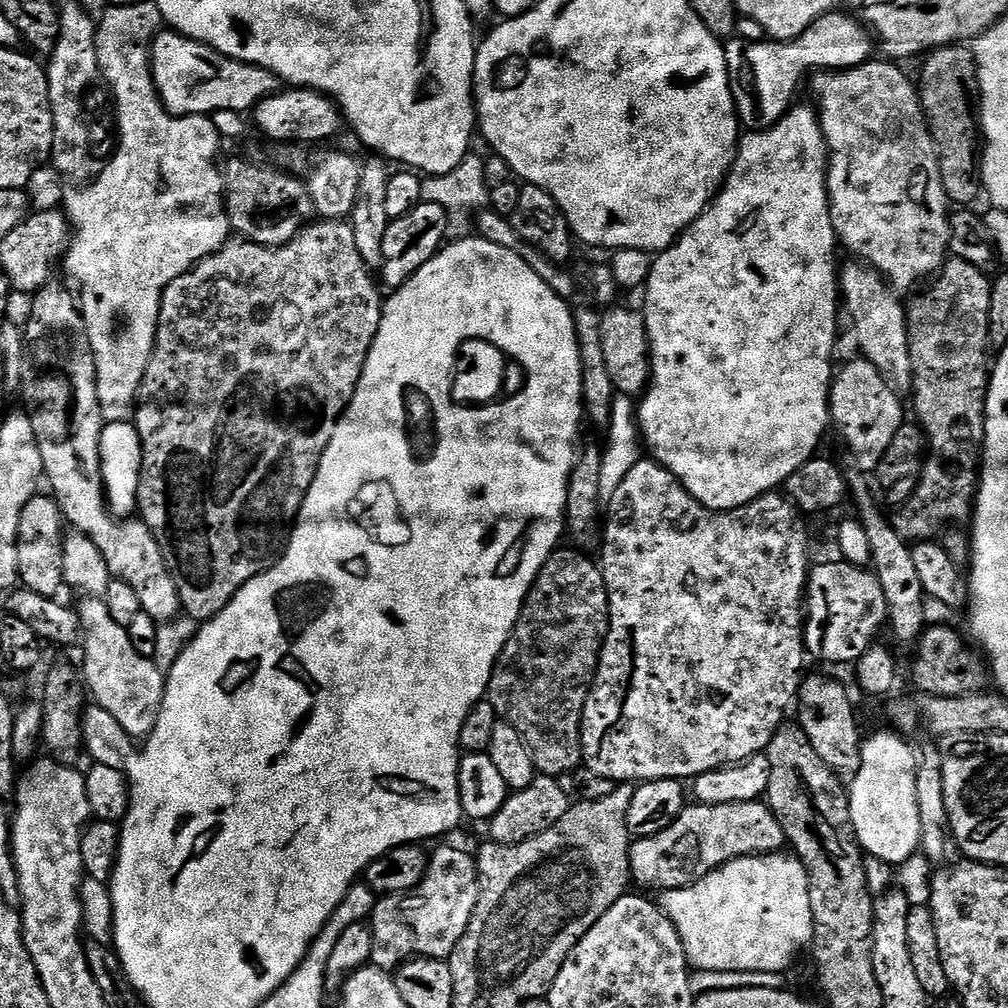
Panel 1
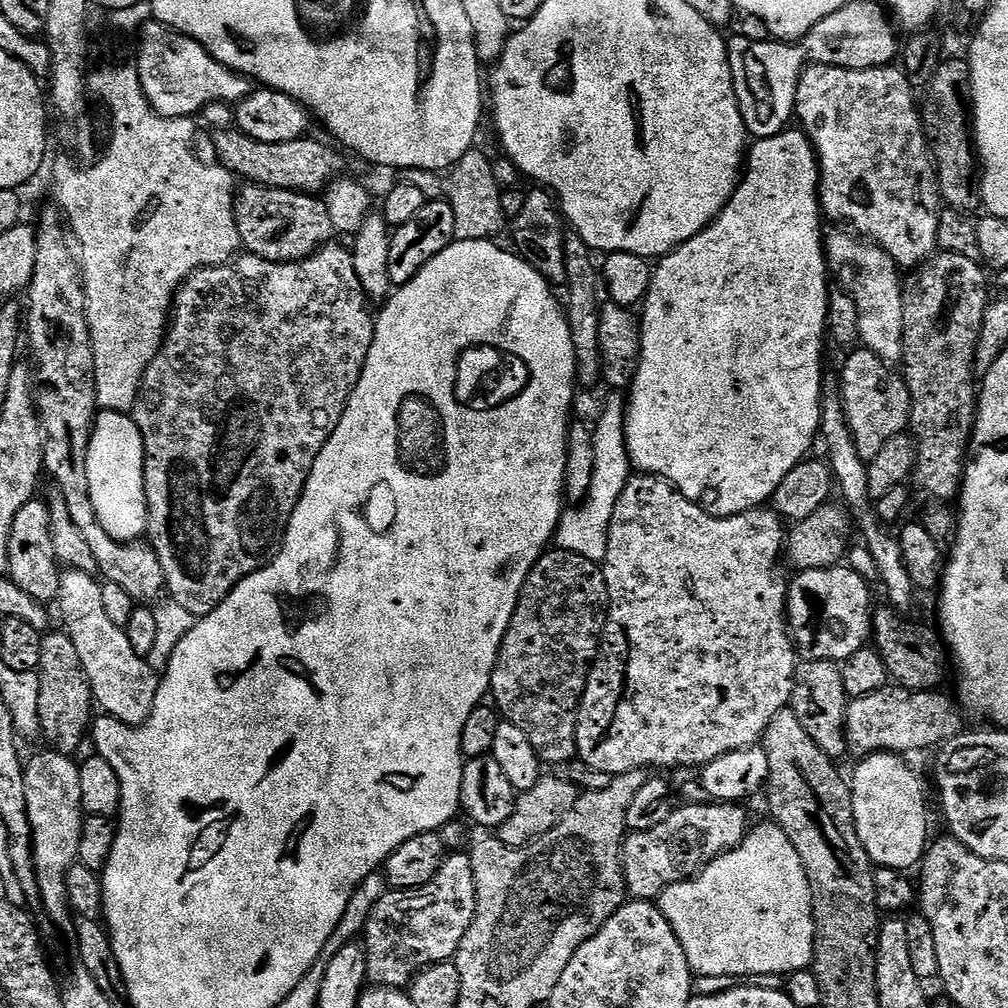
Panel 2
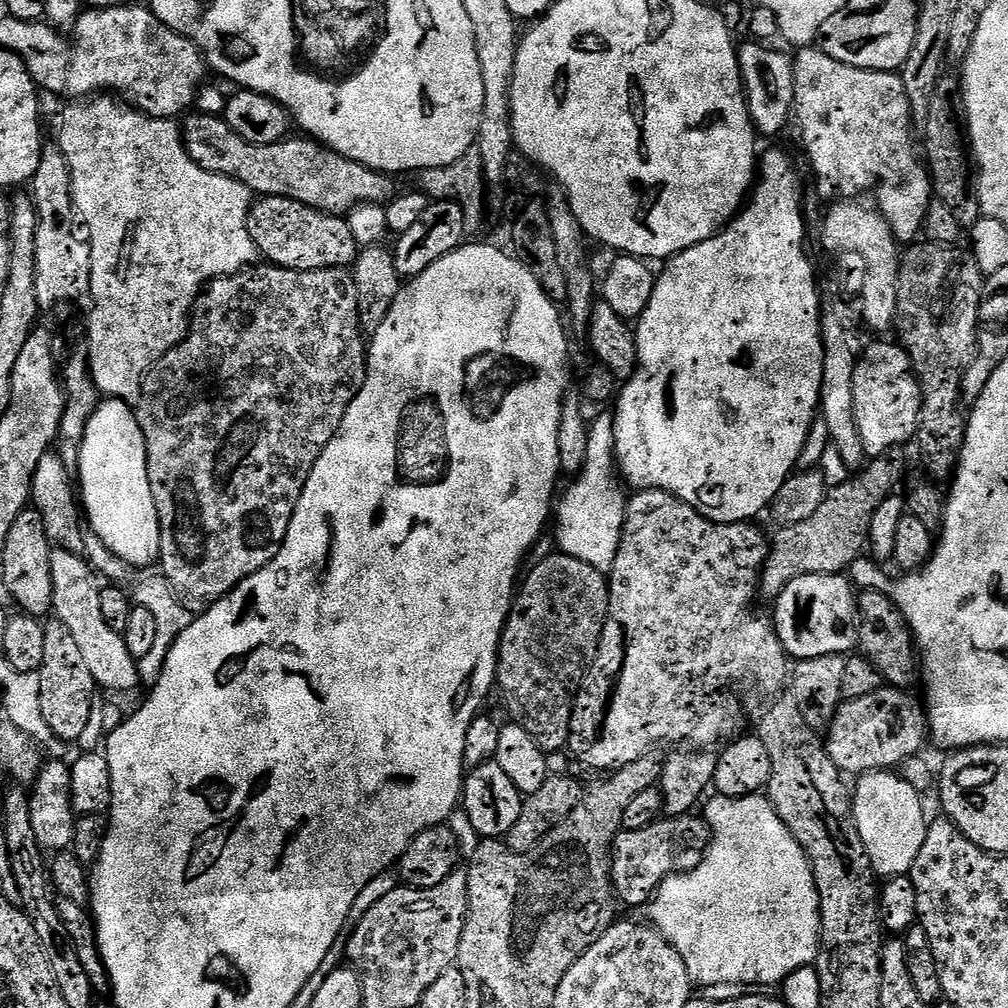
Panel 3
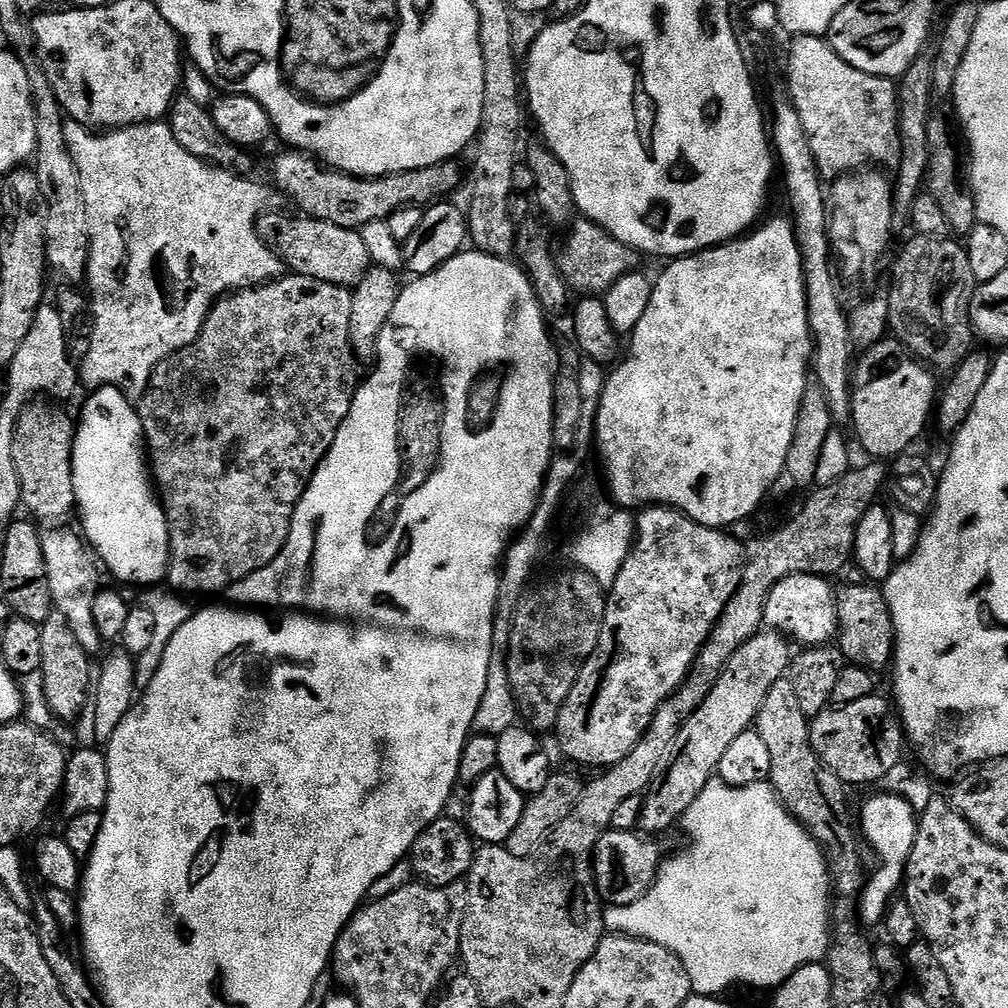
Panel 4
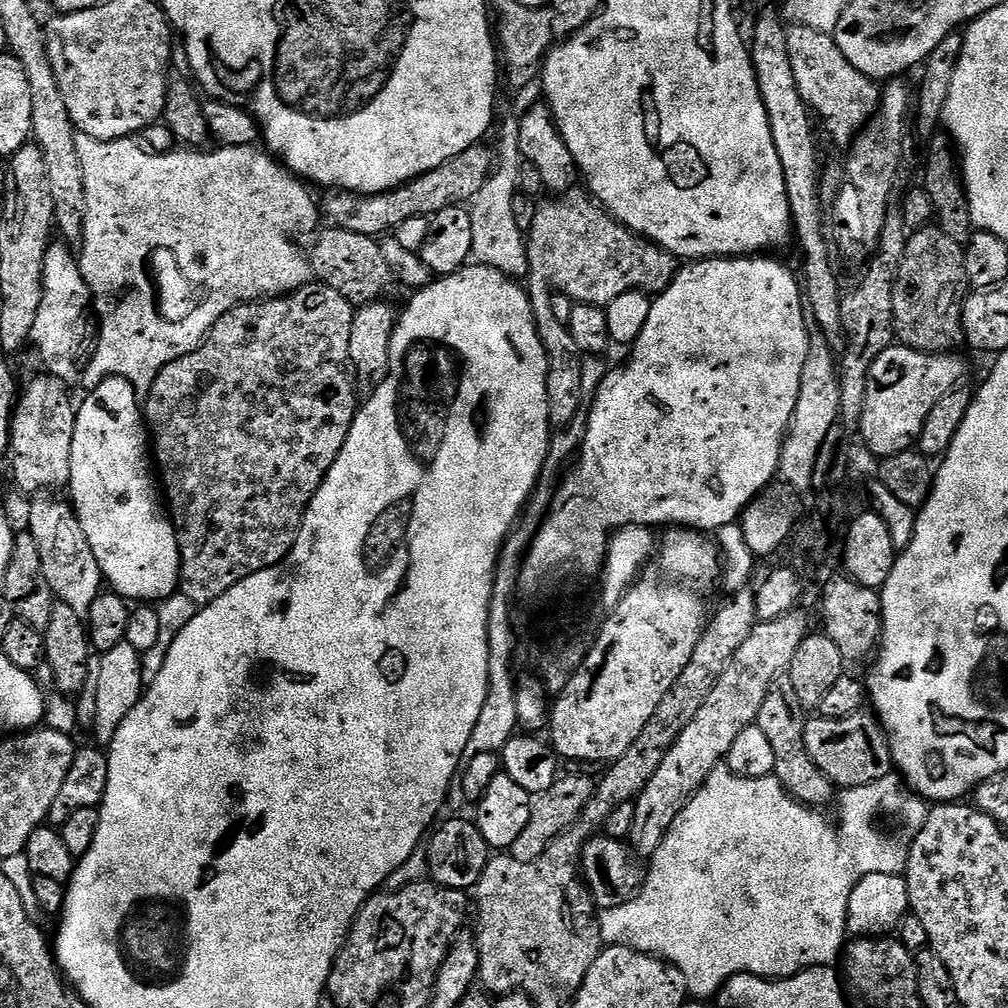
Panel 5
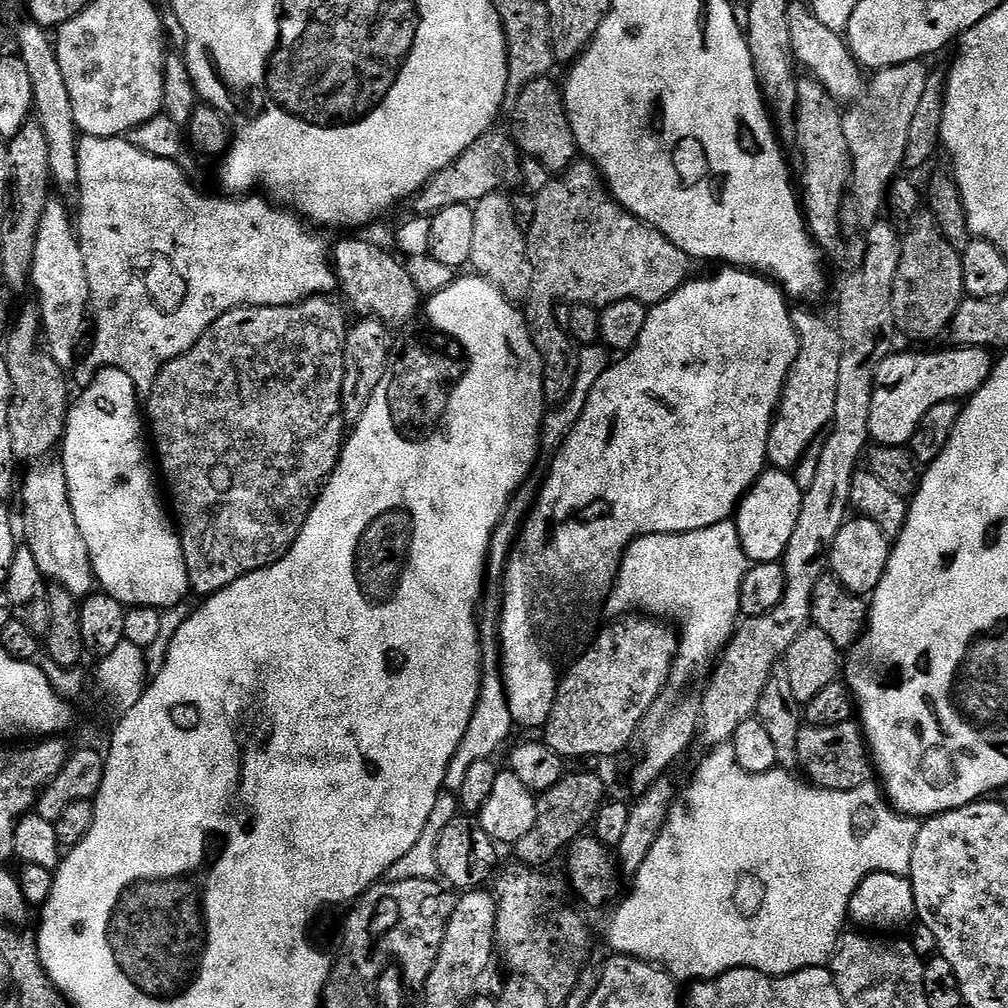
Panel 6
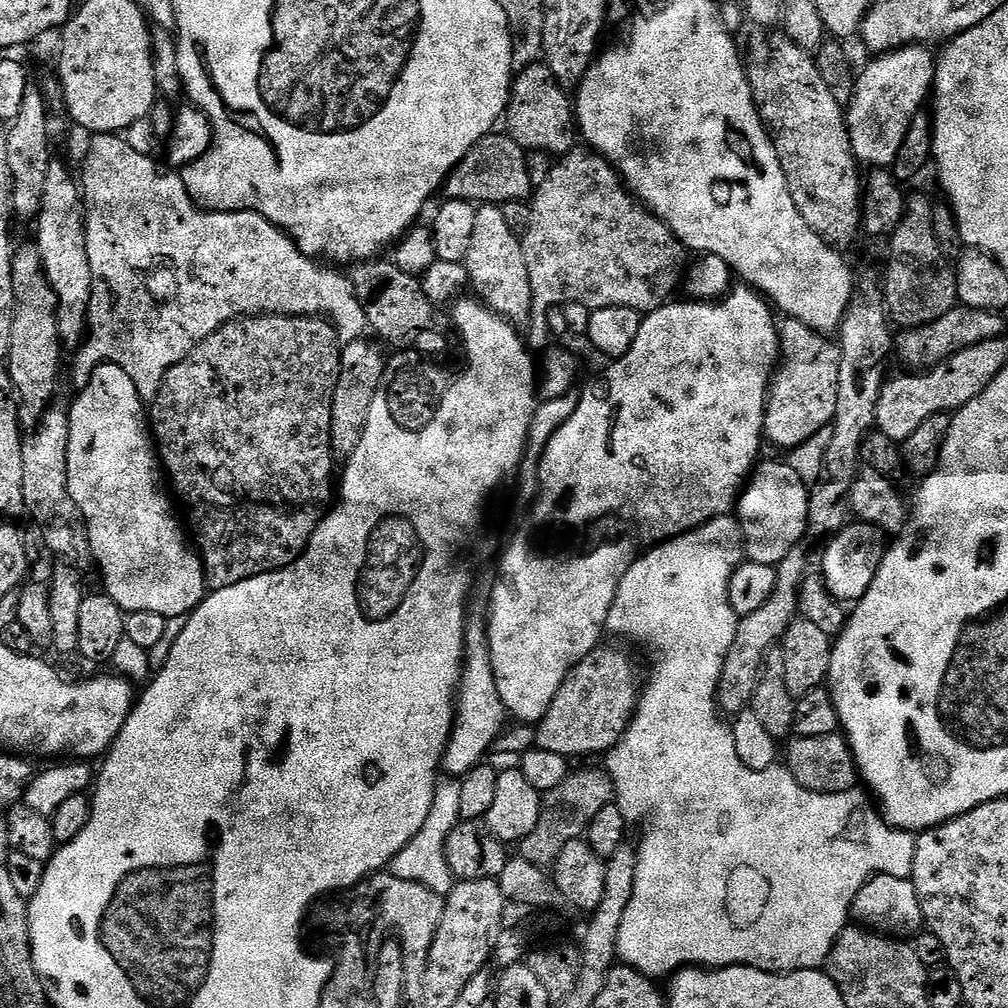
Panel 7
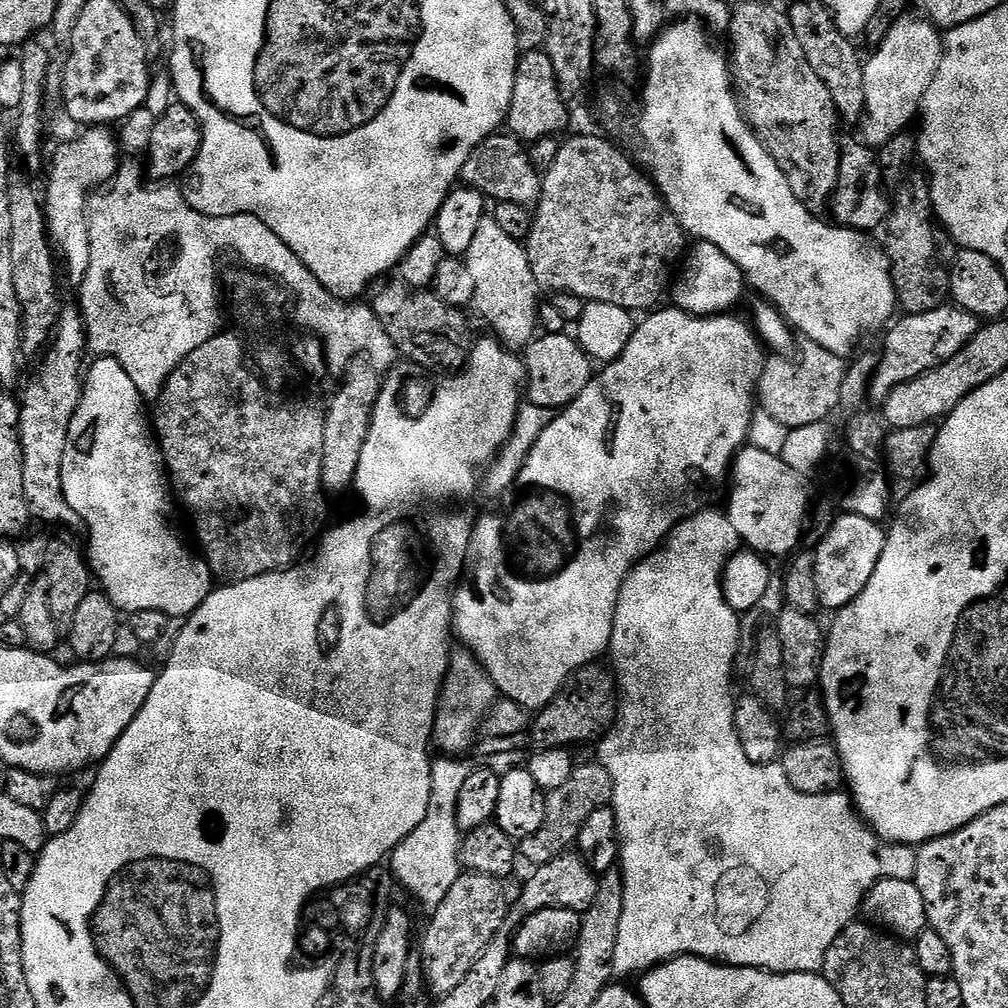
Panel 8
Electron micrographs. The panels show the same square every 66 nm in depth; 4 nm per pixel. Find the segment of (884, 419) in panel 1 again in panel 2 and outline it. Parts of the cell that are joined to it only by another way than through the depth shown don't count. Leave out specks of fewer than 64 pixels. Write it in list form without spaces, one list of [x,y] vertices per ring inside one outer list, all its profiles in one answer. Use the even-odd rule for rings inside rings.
[[[863,346],[847,354],[848,361],[838,372],[840,396],[844,399],[846,418],[856,439],[858,454],[862,454],[865,462],[871,462],[887,440],[909,427],[912,399],[908,393],[908,383],[897,369],[896,372],[892,369],[895,367],[889,361]]]

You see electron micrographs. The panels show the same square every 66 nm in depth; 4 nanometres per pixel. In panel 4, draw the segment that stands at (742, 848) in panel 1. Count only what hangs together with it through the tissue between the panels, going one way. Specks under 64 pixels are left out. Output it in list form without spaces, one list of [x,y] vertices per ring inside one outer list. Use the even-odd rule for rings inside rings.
[[[609,830],[598,838],[596,849],[592,855],[592,869],[598,886],[598,892],[605,905],[614,908],[625,908],[638,898],[642,898],[656,881],[660,873],[662,855],[660,848],[655,844],[655,839],[641,834],[639,831],[617,832]]]

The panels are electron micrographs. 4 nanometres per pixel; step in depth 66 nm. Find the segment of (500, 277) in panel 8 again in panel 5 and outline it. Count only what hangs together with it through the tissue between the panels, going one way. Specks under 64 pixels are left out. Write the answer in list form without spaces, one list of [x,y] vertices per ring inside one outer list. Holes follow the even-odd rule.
[[[508,120],[500,128],[500,141],[494,144],[494,167],[482,182],[482,190],[474,194],[467,205],[470,214],[470,231],[474,233],[471,259],[487,268],[497,268],[509,278],[524,278],[528,274],[528,246],[526,232],[514,222],[514,198],[520,184],[522,157],[518,146],[519,123]]]

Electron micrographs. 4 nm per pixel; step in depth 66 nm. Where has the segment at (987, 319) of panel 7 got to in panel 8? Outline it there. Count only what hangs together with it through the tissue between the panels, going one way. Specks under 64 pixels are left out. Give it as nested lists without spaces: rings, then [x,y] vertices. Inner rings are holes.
[[[955,306],[935,308],[922,314],[904,314],[887,329],[888,345],[880,356],[880,365],[872,376],[871,399],[887,402],[896,389],[917,380],[954,358],[976,337],[982,327],[979,316]]]

